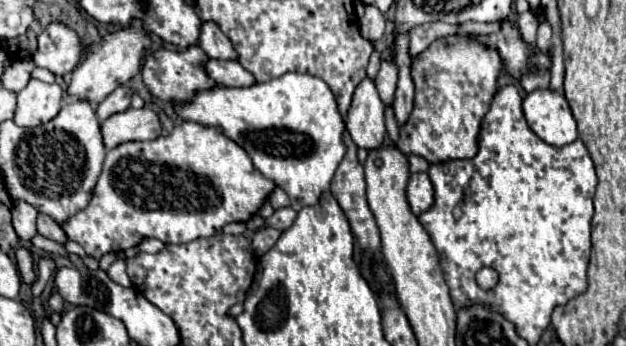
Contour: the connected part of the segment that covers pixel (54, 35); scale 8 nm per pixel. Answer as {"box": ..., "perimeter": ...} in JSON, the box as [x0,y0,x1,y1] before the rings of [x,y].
{"box":[34,23,84,75],"perimeter":[[[50,23],[38,35],[34,63],[50,69],[54,75],[70,73],[84,53],[84,45],[74,29],[64,23]]]}

